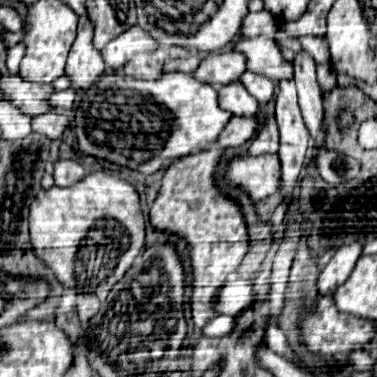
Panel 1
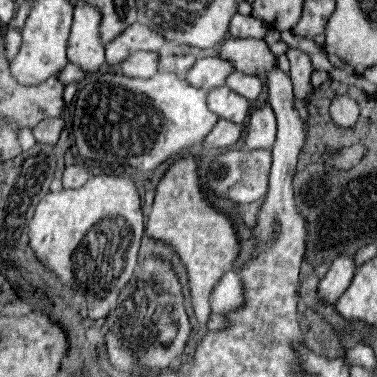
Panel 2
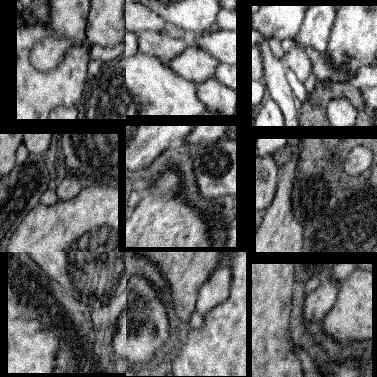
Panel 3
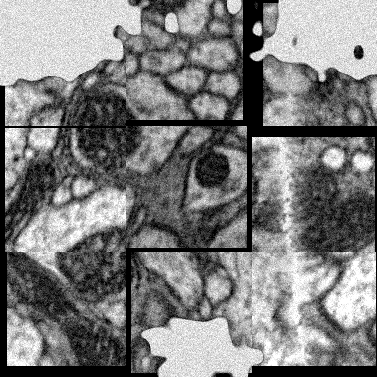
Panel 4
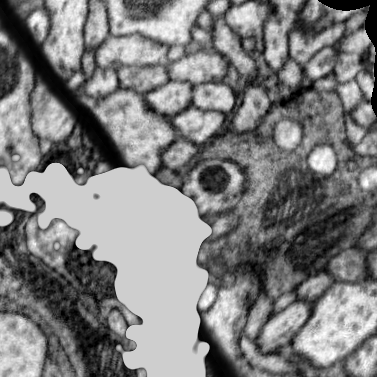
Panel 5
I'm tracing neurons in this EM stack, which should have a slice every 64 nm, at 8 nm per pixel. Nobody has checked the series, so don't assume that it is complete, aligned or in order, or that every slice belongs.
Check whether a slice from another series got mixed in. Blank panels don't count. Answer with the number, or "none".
none

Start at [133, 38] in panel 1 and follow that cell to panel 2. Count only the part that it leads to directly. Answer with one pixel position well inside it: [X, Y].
[138, 38]

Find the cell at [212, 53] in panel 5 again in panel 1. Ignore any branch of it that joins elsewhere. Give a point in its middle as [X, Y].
[263, 55]

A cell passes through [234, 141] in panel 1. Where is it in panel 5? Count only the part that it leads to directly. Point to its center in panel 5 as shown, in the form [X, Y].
[181, 153]

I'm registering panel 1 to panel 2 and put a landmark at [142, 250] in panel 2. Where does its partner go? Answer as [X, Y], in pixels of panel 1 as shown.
[138, 252]

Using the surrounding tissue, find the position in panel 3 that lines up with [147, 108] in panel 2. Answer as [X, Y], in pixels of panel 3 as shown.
[133, 91]

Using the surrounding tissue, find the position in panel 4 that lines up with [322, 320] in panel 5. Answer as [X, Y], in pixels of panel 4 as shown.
[340, 290]

